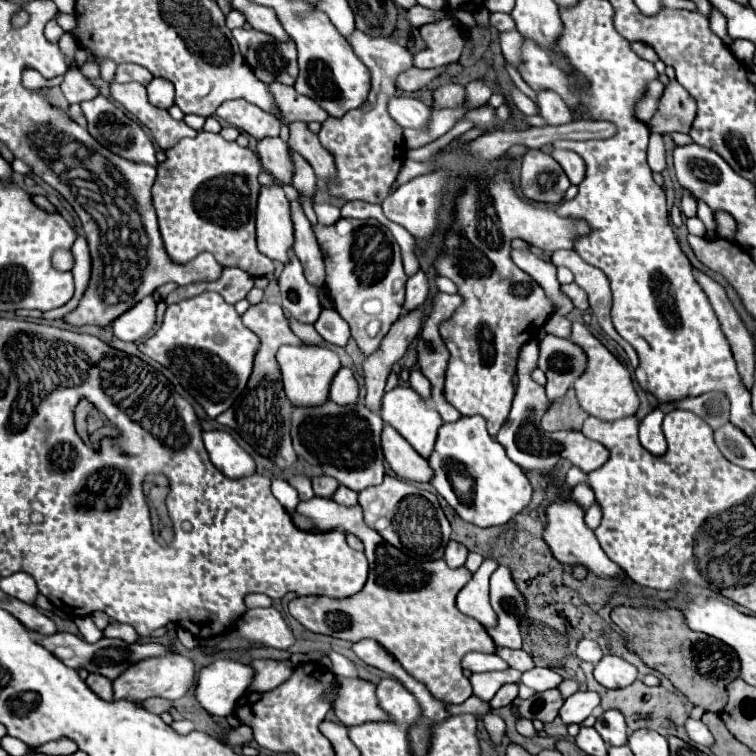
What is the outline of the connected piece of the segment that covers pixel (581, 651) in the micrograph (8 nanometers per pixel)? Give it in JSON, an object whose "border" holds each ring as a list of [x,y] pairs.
{"border":[[[581,639],[579,645],[577,645],[577,657],[581,661],[589,661],[589,663],[597,663],[603,653],[601,653],[601,647],[595,643],[595,641],[589,641],[589,639]]]}

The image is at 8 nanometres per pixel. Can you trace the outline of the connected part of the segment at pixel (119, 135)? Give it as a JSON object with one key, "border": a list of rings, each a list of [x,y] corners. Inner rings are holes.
{"border":[[[95,97],[93,101],[83,101],[81,103],[81,111],[87,119],[87,131],[91,133],[91,137],[95,137],[97,143],[101,143],[103,147],[107,147],[109,151],[113,151],[119,157],[125,157],[129,161],[137,161],[137,163],[149,163],[149,165],[157,165],[155,159],[155,147],[151,143],[151,139],[143,133],[143,129],[131,121],[119,107],[115,107],[107,97]]]}

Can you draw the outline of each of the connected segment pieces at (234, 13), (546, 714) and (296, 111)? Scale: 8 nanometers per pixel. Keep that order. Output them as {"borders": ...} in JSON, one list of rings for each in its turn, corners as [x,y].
{"borders":[[[[231,10],[231,12],[226,15],[226,25],[230,30],[241,28],[245,23],[245,16],[237,10]]],[[[557,689],[535,693],[529,699],[515,701],[521,719],[539,719],[543,723],[551,723],[559,715],[559,709],[563,707],[563,703],[565,701]]],[[[271,83],[269,91],[277,103],[277,109],[281,111],[281,123],[289,125],[293,121],[319,121],[323,123],[329,115],[315,103],[311,97],[299,95],[293,87],[283,85],[283,83]]]]}

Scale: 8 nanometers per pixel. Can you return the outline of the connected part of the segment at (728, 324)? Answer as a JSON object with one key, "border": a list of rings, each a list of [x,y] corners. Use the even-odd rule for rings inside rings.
{"border":[[[695,271],[695,277],[699,281],[699,285],[703,287],[703,291],[709,297],[709,303],[723,327],[723,333],[727,335],[727,341],[731,345],[731,353],[735,357],[737,363],[737,371],[739,377],[745,385],[747,391],[751,391],[753,387],[753,371],[755,371],[755,343],[753,337],[749,335],[749,331],[745,329],[743,321],[739,319],[737,311],[733,309],[731,301],[727,299],[723,287],[719,283],[715,283],[711,277]]]}

